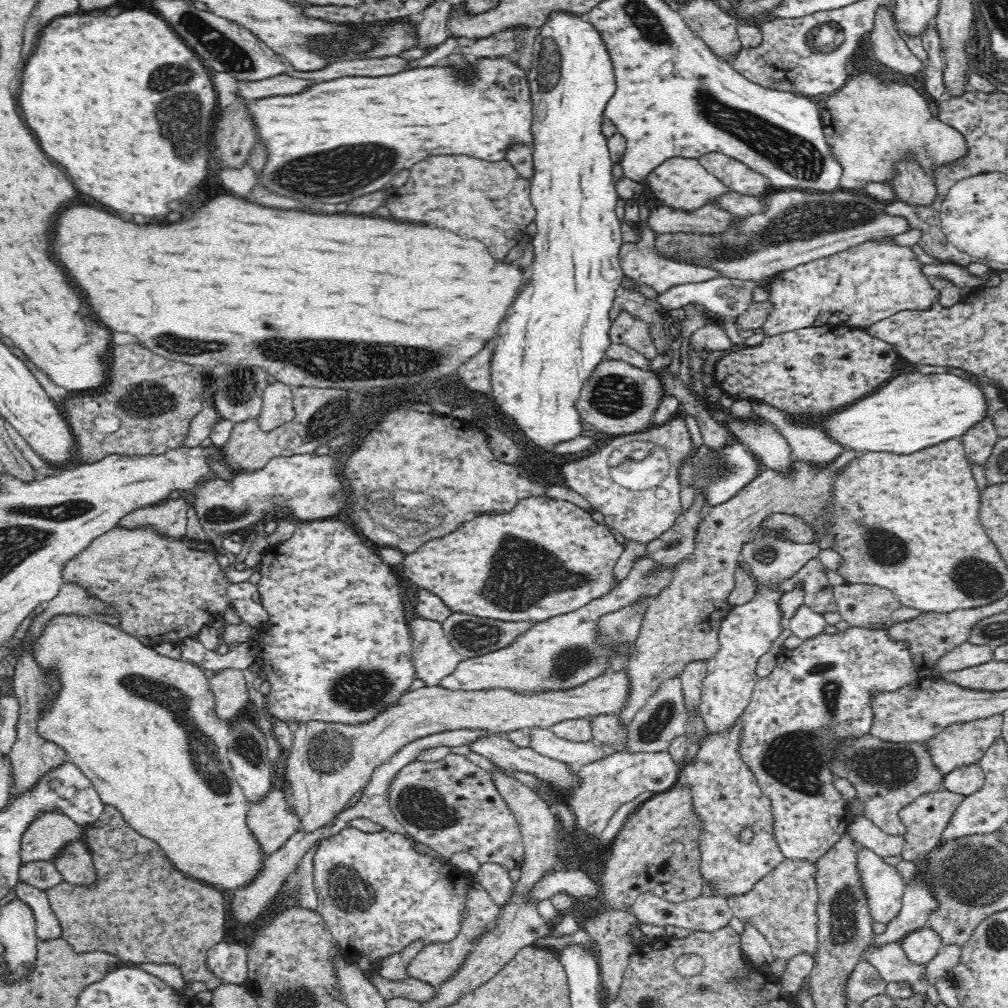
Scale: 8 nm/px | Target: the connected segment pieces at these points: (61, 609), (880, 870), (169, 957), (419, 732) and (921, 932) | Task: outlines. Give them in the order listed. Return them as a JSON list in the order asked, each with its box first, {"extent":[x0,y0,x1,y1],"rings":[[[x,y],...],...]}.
[{"extent":[27,583,111,640],"rings":[[[63,583],[60,592],[45,604],[44,612],[34,618],[27,636],[33,636],[31,640],[36,640],[36,636],[40,636],[44,631],[47,621],[55,615],[90,617],[103,614],[110,615],[111,611],[100,599],[88,595],[80,585]]]},{"extent":[856,844,907,925],"rings":[[[859,844],[858,847],[860,847],[860,850],[856,852],[856,869],[858,869],[858,875],[860,875],[862,891],[864,891],[866,901],[868,901],[870,916],[872,920],[887,925],[890,920],[894,920],[898,916],[907,882],[898,873],[896,867],[885,864],[881,856],[878,856],[878,854],[862,844]]]},{"extent":[45,804,226,992],"rings":[[[104,804],[102,814],[94,822],[84,826],[80,836],[79,840],[90,851],[96,871],[96,880],[92,884],[72,884],[67,880],[60,880],[56,886],[45,890],[52,912],[60,923],[61,937],[76,952],[102,951],[117,956],[122,962],[136,965],[174,964],[180,966],[186,981],[205,982],[210,992],[219,988],[223,982],[209,972],[206,952],[214,944],[224,940],[226,912],[222,890],[176,870],[172,862],[164,858],[166,854],[157,843],[142,836],[126,823],[119,827],[126,832],[124,840],[112,840],[112,832],[116,834],[118,830],[114,822],[116,820],[112,818],[112,808],[109,804]]]},{"extent":[286,670,630,832],"rings":[[[626,670],[618,672],[604,672],[588,682],[568,688],[568,690],[534,690],[534,692],[516,692],[509,688],[490,688],[490,690],[448,690],[447,688],[417,685],[407,692],[393,707],[384,709],[374,720],[363,725],[345,725],[340,723],[324,723],[308,721],[299,723],[294,729],[293,743],[288,750],[286,773],[289,790],[289,806],[296,819],[300,819],[300,831],[314,832],[328,825],[338,812],[348,804],[356,792],[363,789],[376,768],[387,763],[395,754],[410,742],[430,736],[442,731],[472,729],[488,731],[489,733],[505,734],[512,730],[532,728],[549,728],[562,720],[572,718],[587,718],[596,714],[616,715],[624,706],[626,696],[630,690],[630,681],[626,677]]]},{"extent":[899,926,941,965],"rings":[[[929,926],[921,927],[906,934],[899,941],[906,957],[914,963],[926,965],[939,953],[941,946],[940,935]]]}]

